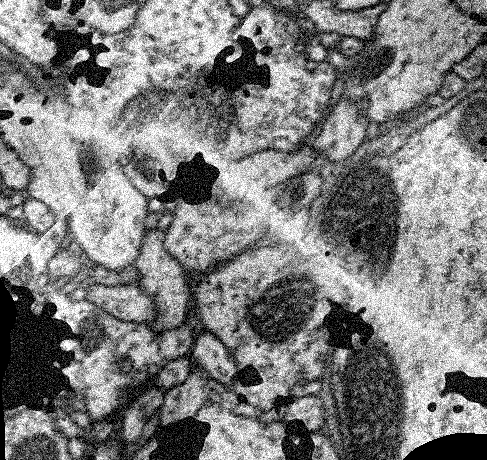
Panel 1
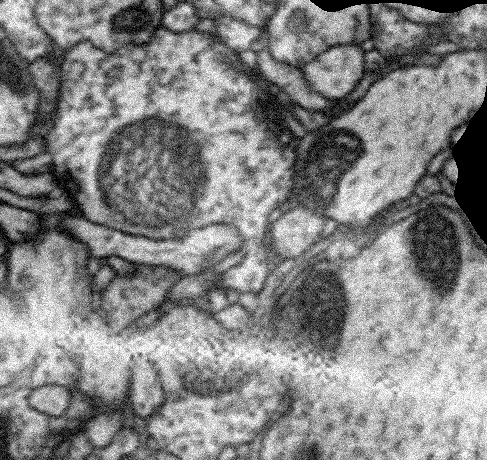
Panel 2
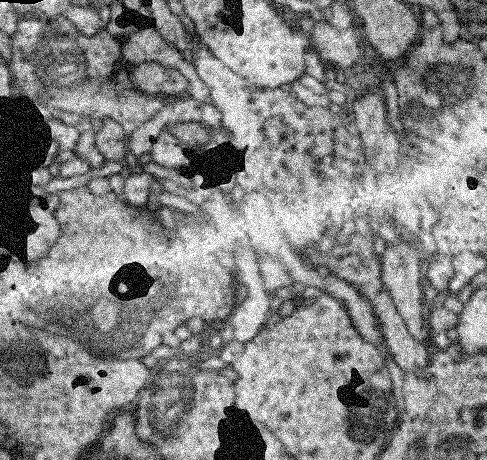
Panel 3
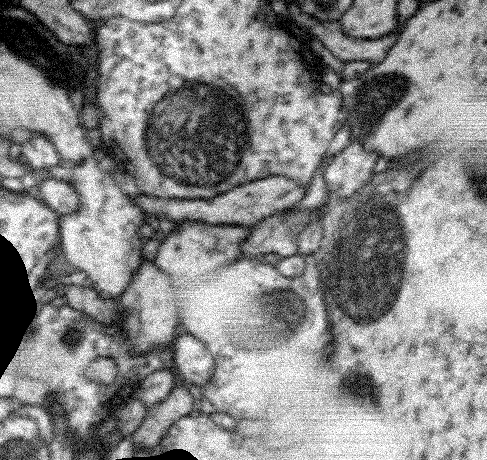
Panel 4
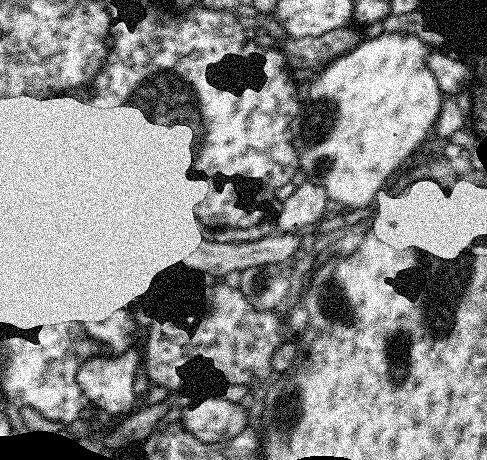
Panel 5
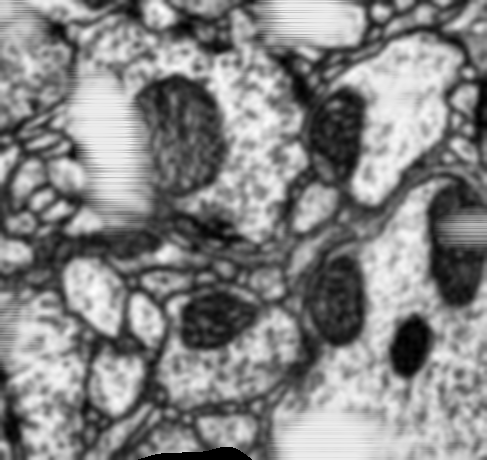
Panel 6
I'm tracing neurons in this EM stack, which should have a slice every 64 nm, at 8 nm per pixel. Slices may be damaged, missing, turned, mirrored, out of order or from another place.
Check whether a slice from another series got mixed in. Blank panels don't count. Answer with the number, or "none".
3

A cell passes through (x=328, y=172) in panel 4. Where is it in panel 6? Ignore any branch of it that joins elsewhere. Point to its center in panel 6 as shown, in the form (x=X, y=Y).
(x=318, y=203)

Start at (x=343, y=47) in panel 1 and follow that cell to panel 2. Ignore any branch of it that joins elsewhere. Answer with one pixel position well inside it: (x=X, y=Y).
(x=311, y=120)

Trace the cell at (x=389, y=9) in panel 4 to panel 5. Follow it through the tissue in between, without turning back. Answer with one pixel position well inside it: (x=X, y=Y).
(x=314, y=9)

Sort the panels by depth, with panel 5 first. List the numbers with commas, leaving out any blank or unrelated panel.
5, 6, 2, 4, 1

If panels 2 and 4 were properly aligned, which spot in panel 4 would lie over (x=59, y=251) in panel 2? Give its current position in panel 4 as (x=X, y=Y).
(x=114, y=225)

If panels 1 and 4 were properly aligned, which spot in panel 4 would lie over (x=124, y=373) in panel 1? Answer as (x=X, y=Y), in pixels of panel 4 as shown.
(x=107, y=379)

